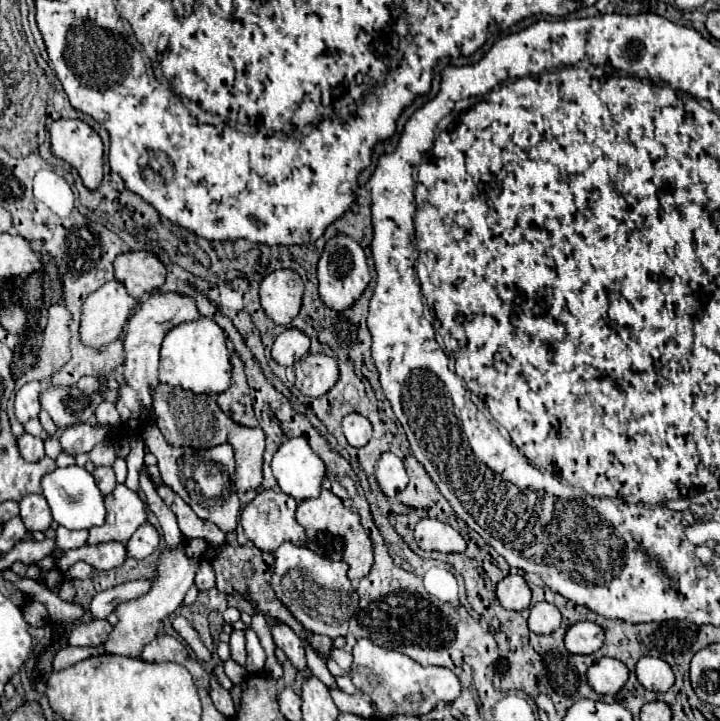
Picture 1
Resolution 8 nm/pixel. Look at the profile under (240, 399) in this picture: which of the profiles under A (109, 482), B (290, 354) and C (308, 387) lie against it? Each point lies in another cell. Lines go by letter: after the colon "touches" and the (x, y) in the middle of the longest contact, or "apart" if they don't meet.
A: apart
B: apart
C: apart

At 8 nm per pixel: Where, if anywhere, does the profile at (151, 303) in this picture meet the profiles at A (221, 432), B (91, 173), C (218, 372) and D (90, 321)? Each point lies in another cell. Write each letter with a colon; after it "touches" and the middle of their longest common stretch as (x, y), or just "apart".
A: touches (151, 395)
B: apart
C: touches (164, 338)
D: touches (130, 315)

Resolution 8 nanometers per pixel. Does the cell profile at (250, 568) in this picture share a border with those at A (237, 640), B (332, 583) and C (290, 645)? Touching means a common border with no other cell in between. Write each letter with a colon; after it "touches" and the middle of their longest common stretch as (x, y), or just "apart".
A: apart
B: touches (288, 607)
C: touches (292, 629)

